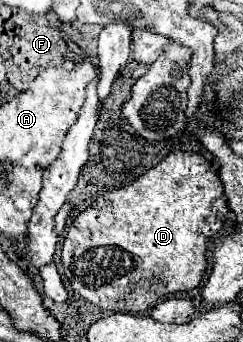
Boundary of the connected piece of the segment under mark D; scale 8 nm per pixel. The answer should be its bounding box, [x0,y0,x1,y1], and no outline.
[64,151,226,313]

